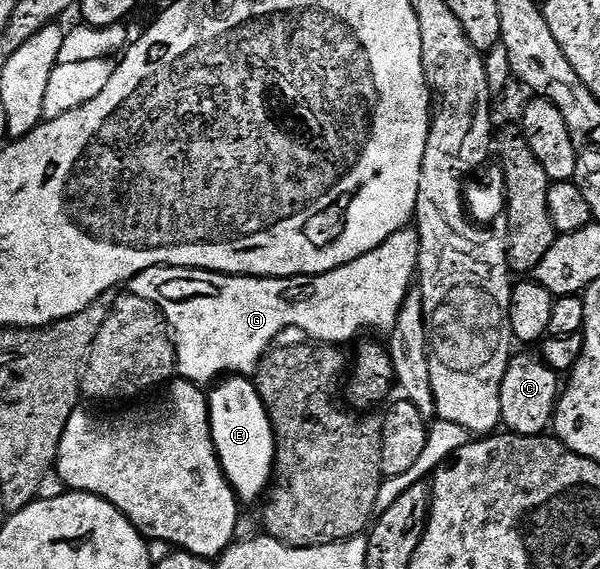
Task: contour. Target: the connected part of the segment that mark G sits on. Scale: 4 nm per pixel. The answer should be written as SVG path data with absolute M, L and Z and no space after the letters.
M414 227L402 228L400 232L392 232L391 237L381 246L377 246L369 254L341 266L337 270L329 270L320 276L293 276L290 278L268 278L265 276L229 276L225 272L207 272L203 268L150 268L141 274L137 274L129 282L130 295L137 298L145 298L153 302L160 310L167 323L171 325L171 330L175 338L175 358L177 361L177 372L180 377L200 386L211 386L220 378L226 378L232 374L251 374L258 369L260 361L267 355L269 349L276 343L275 340L286 328L300 328L303 332L308 332L312 341L320 344L334 344L336 346L346 345L346 340L351 340L354 336L362 334L366 328L376 328L383 334L390 333L397 322L397 314L405 302L407 293L412 291L413 281L417 276L419 267L419 234Z

